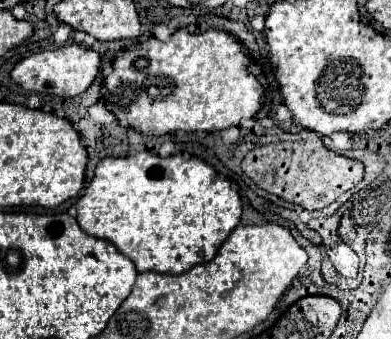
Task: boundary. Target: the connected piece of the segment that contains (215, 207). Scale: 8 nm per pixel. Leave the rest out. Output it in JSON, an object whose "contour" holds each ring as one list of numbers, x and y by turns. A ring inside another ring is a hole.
{"contour":[[137,152,125,158,103,158,95,168,95,178,75,206,77,222,87,234,115,244,127,258,131,258,137,272,155,270,163,274,181,274,195,264,213,260,219,246,241,218,239,194,231,188,229,180,219,178,213,166,197,157,159,158,149,152]]}

